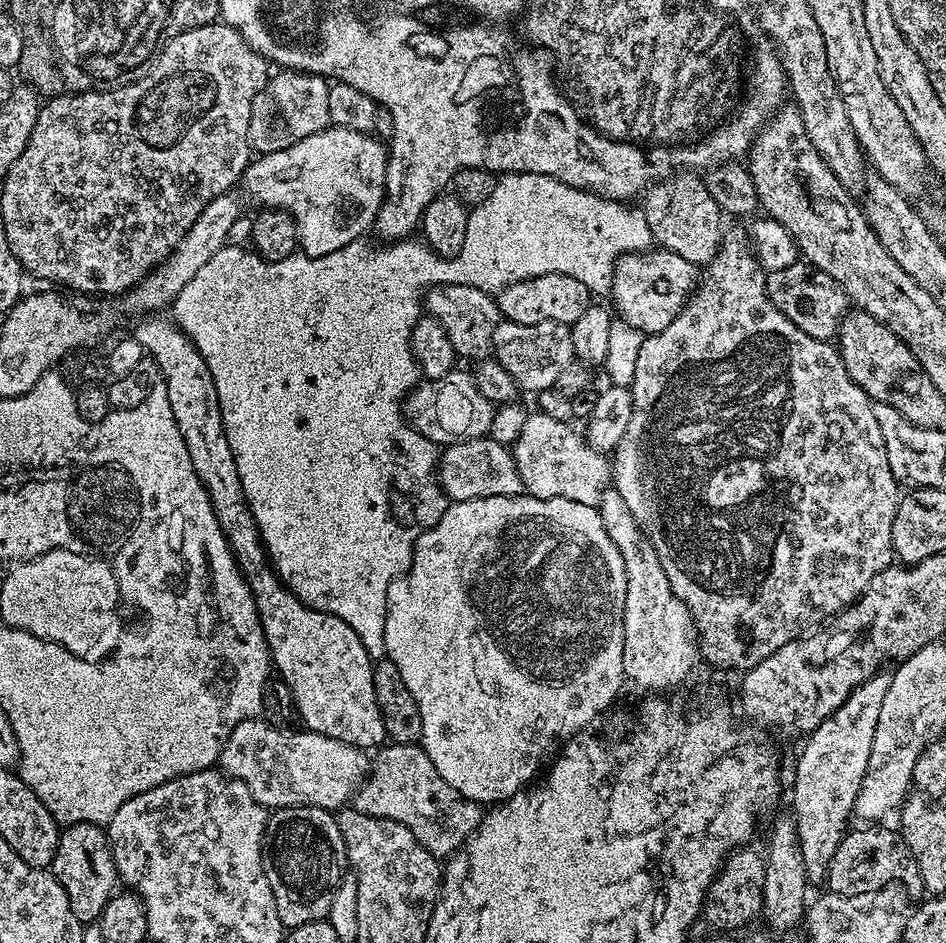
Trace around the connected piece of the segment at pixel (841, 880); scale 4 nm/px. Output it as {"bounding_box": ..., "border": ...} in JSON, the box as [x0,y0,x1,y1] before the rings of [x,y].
{"bounding_box":[827,826,926,897],"border":[[[880,826],[860,827],[864,828],[853,827],[845,832],[838,850],[834,850],[834,858],[828,863],[827,887],[843,896],[857,896],[863,892],[878,892],[888,884],[899,884],[909,897],[923,897],[926,889],[918,862],[899,831],[876,828]]]}

